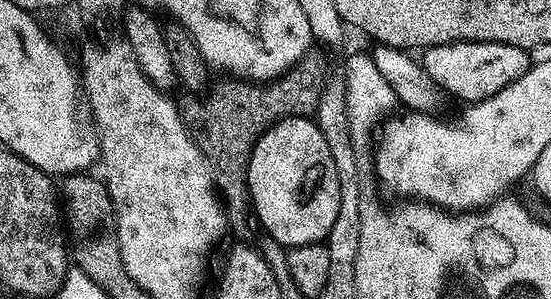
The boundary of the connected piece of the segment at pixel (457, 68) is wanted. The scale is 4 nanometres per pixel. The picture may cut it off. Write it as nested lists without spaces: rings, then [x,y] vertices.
[[[468,42],[441,44],[421,53],[422,69],[429,72],[432,82],[446,91],[447,97],[465,102],[477,102],[495,96],[528,71],[532,63],[531,53],[525,48],[497,44],[496,42]]]

